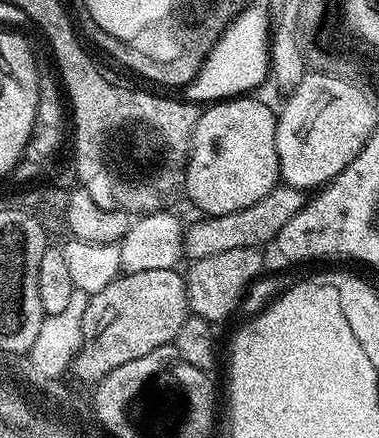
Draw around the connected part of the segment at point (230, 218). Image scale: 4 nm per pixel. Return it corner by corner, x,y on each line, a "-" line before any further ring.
281,183
266,198
254,202
254,206
246,206
246,210
234,210
221,216
204,216
197,224
188,224
184,233
184,253
189,261
210,258
210,254
223,254
226,250
242,250
243,248
263,249
264,244
271,245
276,235
304,209
306,196
301,189
292,188

